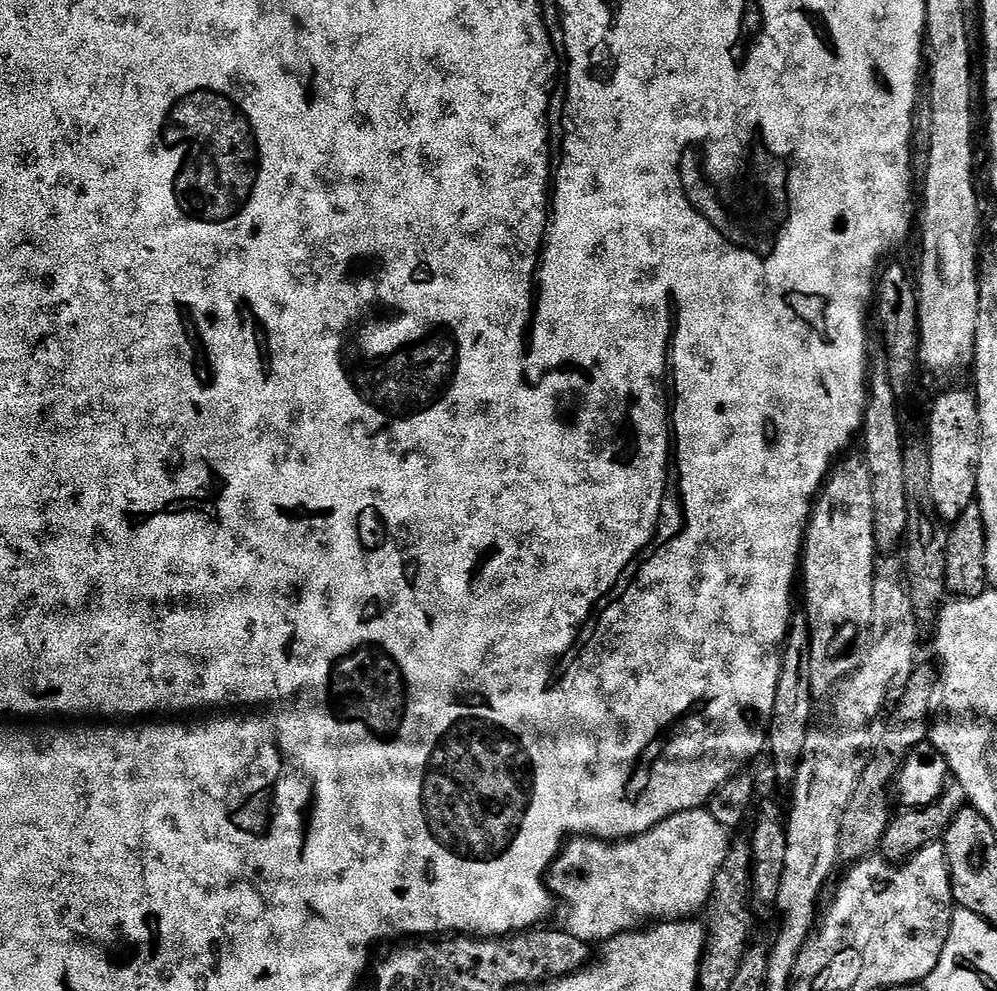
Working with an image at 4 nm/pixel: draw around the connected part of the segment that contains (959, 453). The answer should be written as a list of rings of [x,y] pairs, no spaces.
[[[952,388],[944,392],[932,404],[932,413],[928,416],[928,438],[926,445],[930,456],[931,497],[937,506],[937,512],[945,522],[954,522],[971,504],[977,503],[979,466],[979,418],[976,405],[976,393],[964,388]]]

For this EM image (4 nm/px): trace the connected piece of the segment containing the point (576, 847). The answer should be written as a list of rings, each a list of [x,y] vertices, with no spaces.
[[[707,807],[695,808],[694,810],[686,810],[685,812],[674,814],[662,822],[658,822],[658,826],[646,830],[641,836],[632,836],[629,840],[609,842],[607,840],[597,840],[590,836],[578,836],[569,839],[565,843],[564,847],[560,849],[560,855],[548,867],[548,875],[546,877],[548,891],[552,893],[553,897],[559,903],[561,900],[568,907],[568,924],[566,924],[566,930],[570,934],[574,934],[574,938],[582,938],[589,946],[599,945],[605,940],[613,940],[616,936],[620,936],[624,932],[635,932],[643,929],[645,926],[651,925],[653,922],[691,920],[699,917],[699,912],[701,915],[708,907],[710,890],[714,886],[714,874],[718,874],[718,866],[722,866],[722,862],[726,862],[726,854],[730,847],[728,836],[730,836],[729,829],[724,828],[722,822],[718,822],[718,818],[714,818],[714,814],[708,812]]]

